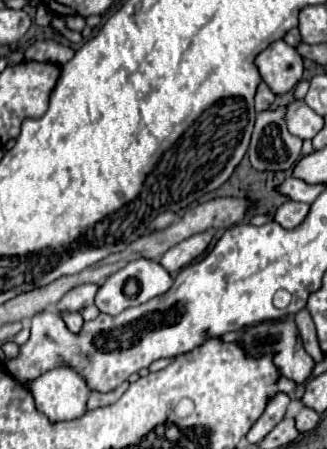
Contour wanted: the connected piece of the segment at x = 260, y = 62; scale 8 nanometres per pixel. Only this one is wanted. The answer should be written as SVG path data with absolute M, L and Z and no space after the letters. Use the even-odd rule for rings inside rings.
M283 39L263 49L255 57L255 67L261 79L275 95L283 95L291 91L301 81L301 75L303 75L301 55Z

